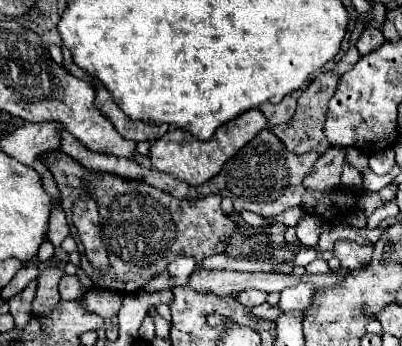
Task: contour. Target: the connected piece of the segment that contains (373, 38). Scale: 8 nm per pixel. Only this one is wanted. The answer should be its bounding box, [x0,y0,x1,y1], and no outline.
[358,25,386,55]

